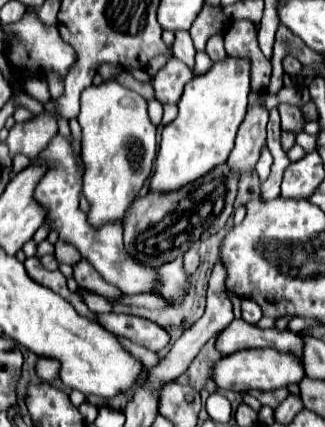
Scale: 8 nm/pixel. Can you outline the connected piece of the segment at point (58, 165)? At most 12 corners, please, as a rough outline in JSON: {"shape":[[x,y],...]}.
{"shape":[[70,142],[40,154],[34,196],[46,222],[124,294],[154,294],[156,268],[136,262],[122,228],[96,230],[80,210],[82,172]]}

